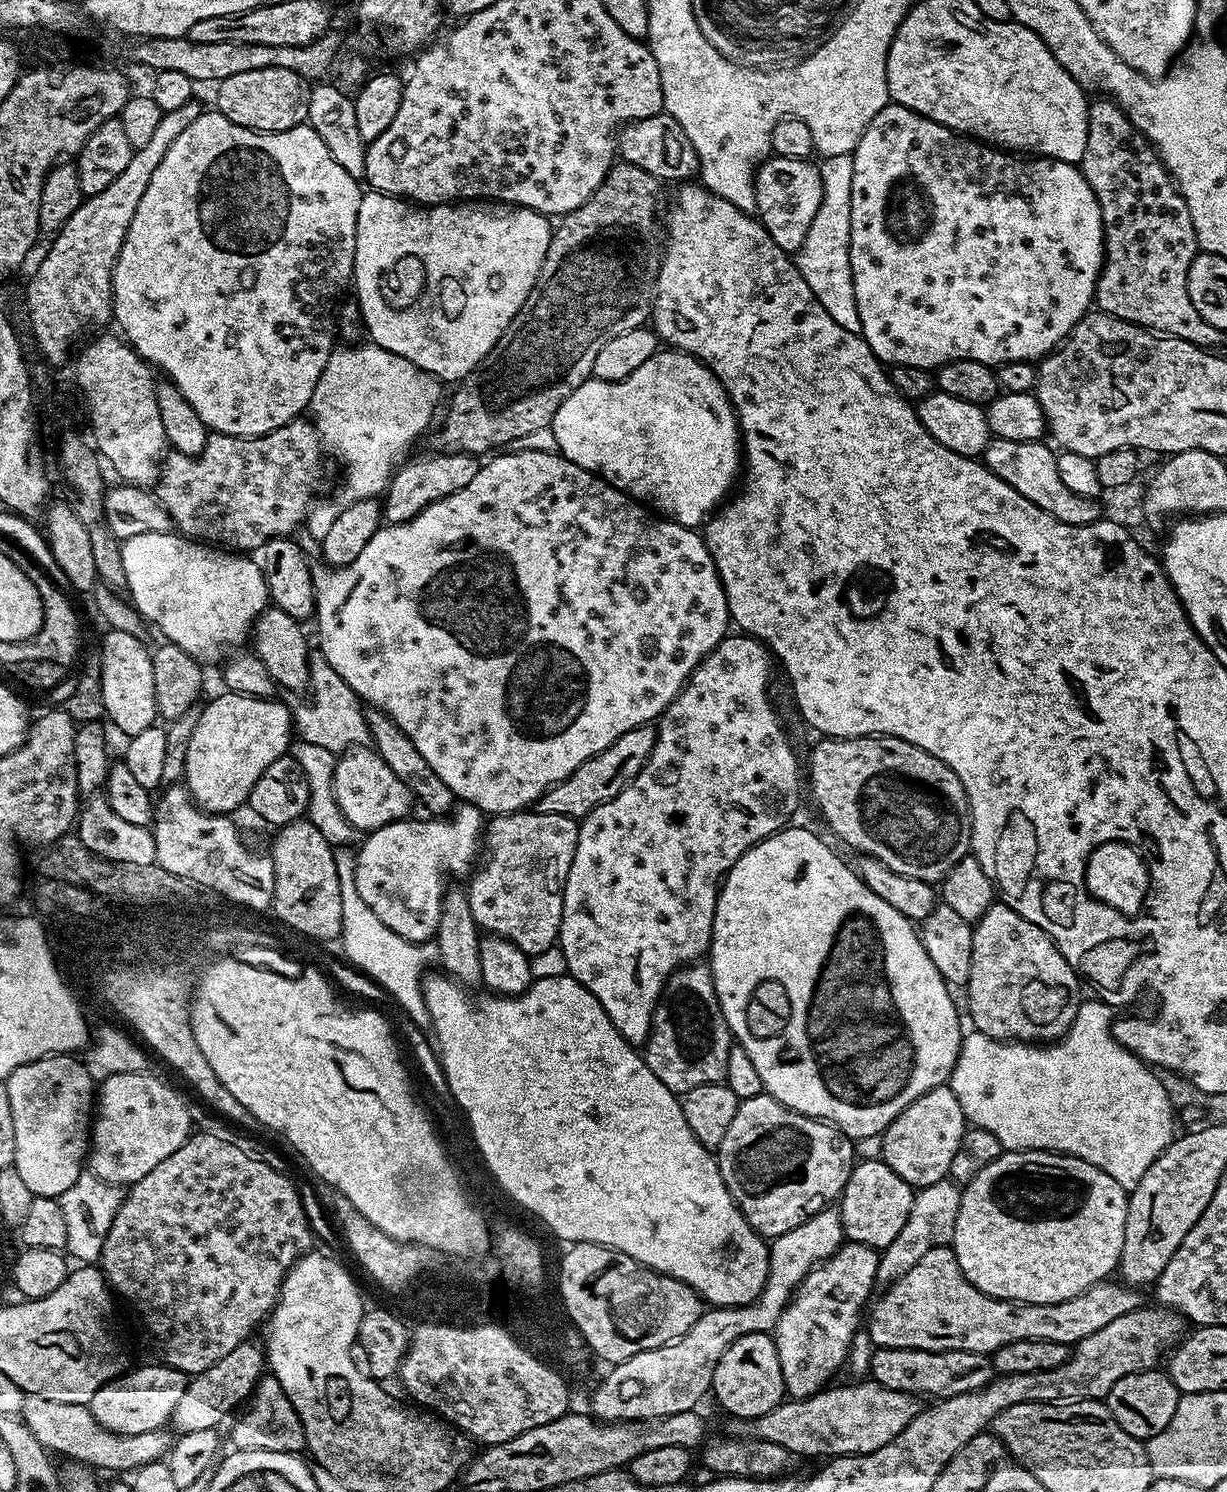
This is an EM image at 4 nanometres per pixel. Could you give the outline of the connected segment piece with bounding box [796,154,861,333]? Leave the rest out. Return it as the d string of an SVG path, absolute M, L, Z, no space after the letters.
M832 155L819 163L823 200L810 224L803 245L796 253L797 268L806 279L822 308L838 326L861 333L857 299L854 295L853 270L850 266L850 196L853 192L854 160L850 155Z

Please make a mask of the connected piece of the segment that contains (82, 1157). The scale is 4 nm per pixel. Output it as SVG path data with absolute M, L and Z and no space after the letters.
M57 1054L44 1056L41 1060L35 1060L26 1066L18 1066L8 1075L6 1083L10 1098L10 1114L14 1118L14 1142L16 1143L14 1167L18 1170L20 1177L26 1181L26 1186L30 1186L33 1196L55 1196L58 1198L63 1192L70 1190L70 1186L74 1186L74 1182L86 1168L86 1157L90 1152L90 1129L94 1123L94 1081L92 1075L88 1072L83 1059L72 1054Z

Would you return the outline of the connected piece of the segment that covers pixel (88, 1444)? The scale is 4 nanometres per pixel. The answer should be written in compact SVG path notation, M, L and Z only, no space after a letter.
M25 1395L19 1419L30 1426L34 1438L42 1442L47 1452L57 1457L69 1456L70 1459L77 1460L80 1466L92 1470L101 1468L104 1472L116 1472L112 1474L132 1474L142 1466L163 1461L174 1443L173 1433L167 1427L150 1430L146 1434L122 1436L106 1430L104 1426L98 1426L88 1404L63 1404L41 1396Z

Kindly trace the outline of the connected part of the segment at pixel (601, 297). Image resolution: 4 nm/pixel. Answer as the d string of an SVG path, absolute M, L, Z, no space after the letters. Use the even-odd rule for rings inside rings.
M613 163L606 178L598 186L598 190L594 190L590 199L582 202L582 206L578 206L578 210L569 212L555 225L550 238L550 246L546 250L546 258L542 262L542 270L537 274L534 286L530 290L522 310L518 310L518 314L510 322L510 326L506 326L502 338L498 338L498 342L492 347L490 354L486 354L486 358L482 358L478 367L455 385L456 393L453 394L452 401L448 404L444 425L437 430L436 437L432 440L431 447L435 451L469 452L471 456L480 456L485 454L484 452L490 451L491 448L500 448L503 444L504 447L511 446L518 438L526 438L526 434L534 434L534 430L549 427L554 414L558 414L558 406L562 406L562 402L566 402L566 398L570 398L570 394L574 390L578 390L578 386L585 384L592 376L594 357L602 351L602 346L606 346L606 342L610 342L610 338L618 338L618 334L626 334L626 330L643 328L649 323L654 307L656 276L662 267L662 216L661 213L660 216L656 213L660 208L660 188L662 188L661 181L646 174L646 170L638 170L638 166L633 164Z

